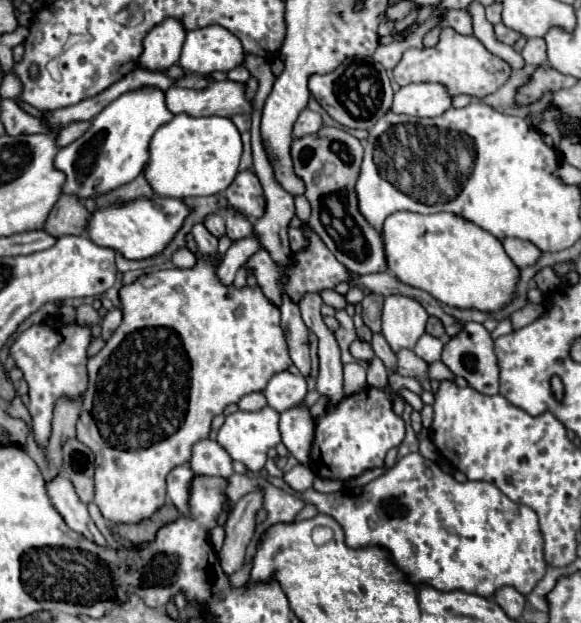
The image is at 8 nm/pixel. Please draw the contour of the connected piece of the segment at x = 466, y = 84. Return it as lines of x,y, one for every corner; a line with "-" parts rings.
443,28
441,40
435,48
407,50
401,62
393,68
393,78
399,86
411,84
411,80
423,80
443,84
449,96
469,94
473,98
485,98
501,88
509,80
511,72
511,66
503,58
491,54
475,36
461,36
453,28

